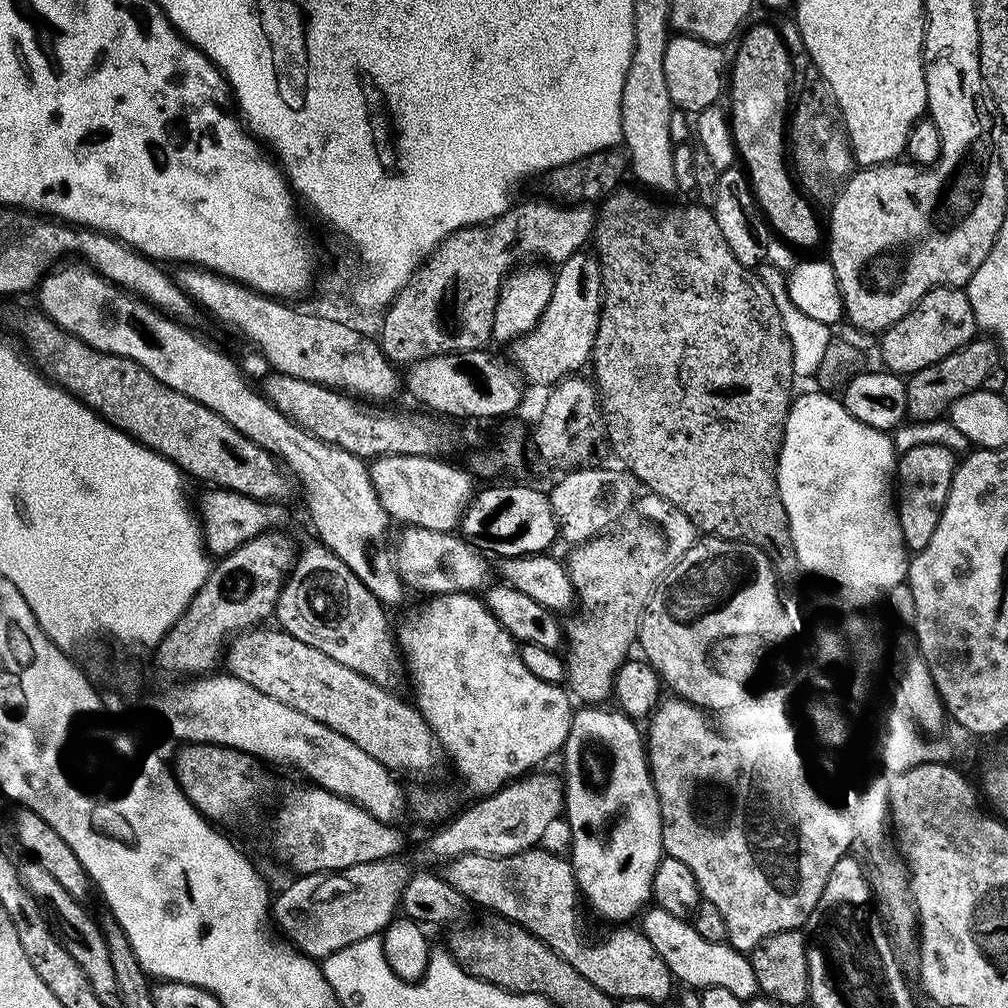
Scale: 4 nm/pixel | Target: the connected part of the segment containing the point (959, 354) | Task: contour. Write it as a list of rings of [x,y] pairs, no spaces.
[[[977,335],[970,343],[964,344],[954,354],[942,358],[942,362],[934,362],[934,366],[926,366],[922,370],[911,373],[907,377],[908,415],[909,421],[939,420],[951,409],[958,398],[971,392],[979,392],[984,387],[990,370],[1001,367],[1002,357],[996,341],[987,335]]]

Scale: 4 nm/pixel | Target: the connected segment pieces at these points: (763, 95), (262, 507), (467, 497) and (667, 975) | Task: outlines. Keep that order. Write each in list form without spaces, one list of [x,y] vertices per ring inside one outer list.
[[[756,24],[748,33],[746,32],[739,37],[740,49],[735,62],[730,66],[732,141],[736,144],[739,163],[747,175],[749,184],[752,185],[752,194],[756,198],[756,205],[760,207],[764,219],[768,221],[769,229],[775,235],[777,232],[786,243],[793,244],[796,248],[812,248],[819,240],[821,243],[822,220],[821,217],[820,220],[816,217],[809,197],[798,187],[797,181],[790,171],[789,161],[786,159],[786,113],[790,108],[788,87],[791,86],[792,79],[794,79],[792,59],[788,56],[779,31],[773,25],[771,28],[768,24]]]
[[[213,487],[201,498],[200,508],[198,504],[198,519],[204,533],[205,548],[213,557],[223,558],[263,532],[283,529],[283,524],[288,520],[284,507],[280,502],[255,500],[237,492],[227,492],[225,488]]]
[[[378,456],[371,461],[372,485],[393,521],[401,520],[401,525],[404,526],[439,532],[452,532],[461,523],[461,517],[474,496],[473,477],[467,471],[464,473],[462,469],[455,468],[452,464],[443,464],[444,462],[443,459],[430,456]]]
[[[544,846],[528,848],[525,852],[510,854],[509,856],[483,856],[482,854],[467,853],[462,856],[455,856],[453,860],[447,861],[443,865],[442,875],[458,894],[462,894],[473,905],[481,904],[484,908],[489,908],[489,913],[503,916],[505,920],[513,920],[518,926],[522,926],[531,935],[539,938],[550,950],[554,950],[582,978],[594,982],[598,990],[602,990],[607,996],[615,998],[617,1001],[626,998],[646,998],[653,1000],[657,1006],[663,1005],[663,1000],[672,992],[674,977],[672,972],[662,962],[658,950],[650,946],[650,942],[645,938],[643,931],[636,932],[632,926],[616,926],[612,933],[605,940],[600,940],[597,944],[591,944],[584,937],[584,924],[580,921],[580,904],[582,908],[582,893],[579,884],[576,883],[576,872],[572,869],[571,863],[560,856],[555,856],[552,852],[547,852]]]

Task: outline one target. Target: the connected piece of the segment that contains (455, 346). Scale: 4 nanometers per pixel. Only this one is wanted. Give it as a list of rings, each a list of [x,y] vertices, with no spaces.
[[[551,199],[545,200],[528,200],[525,204],[519,202],[513,203],[507,212],[504,212],[496,220],[490,220],[487,224],[472,224],[469,228],[459,228],[454,234],[447,236],[440,245],[438,245],[431,254],[416,269],[415,276],[409,280],[407,286],[396,296],[396,299],[388,305],[383,313],[384,325],[380,328],[380,336],[378,335],[378,343],[380,349],[386,354],[386,358],[391,360],[397,366],[407,366],[426,359],[427,356],[441,356],[442,354],[450,354],[451,352],[478,352],[485,347],[484,343],[492,340],[492,327],[494,326],[494,310],[498,306],[498,298],[500,297],[500,287],[504,285],[504,278],[509,272],[513,271],[517,266],[523,265],[525,262],[547,262],[552,266],[563,264],[566,258],[570,258],[575,252],[581,251],[585,247],[584,244],[589,243],[590,237],[594,232],[594,212],[587,204],[573,204],[565,206],[560,202],[553,202]]]

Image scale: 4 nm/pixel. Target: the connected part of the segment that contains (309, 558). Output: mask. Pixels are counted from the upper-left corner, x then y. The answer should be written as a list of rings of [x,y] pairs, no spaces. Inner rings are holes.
[[[313,542],[299,549],[296,557],[296,565],[280,592],[276,603],[274,620],[283,631],[290,633],[298,642],[306,642],[306,646],[314,646],[314,650],[322,650],[326,658],[334,658],[342,666],[370,678],[378,686],[389,690],[399,689],[400,683],[406,680],[406,665],[402,659],[402,653],[394,639],[394,628],[388,625],[388,616],[385,605],[380,603],[366,586],[362,586],[362,578],[338,558],[330,549],[319,542]]]

